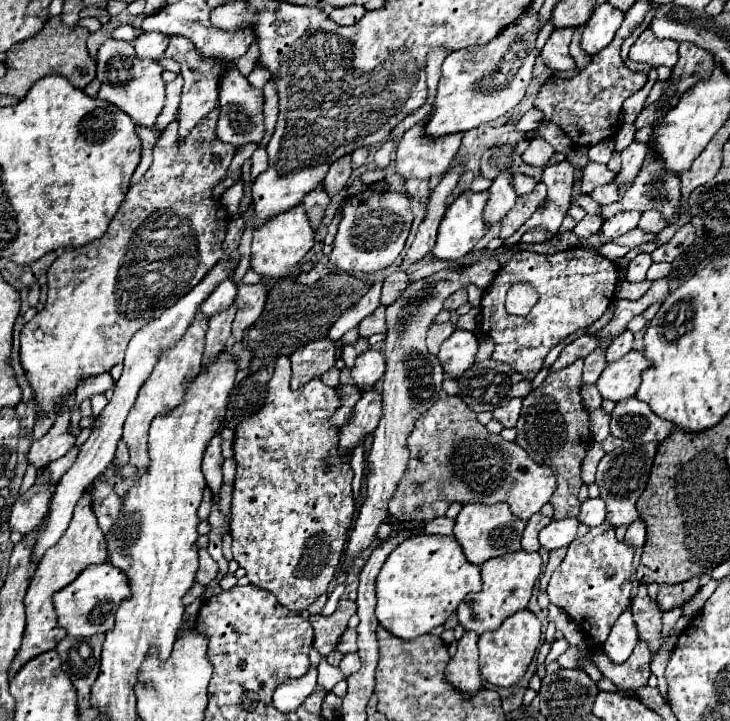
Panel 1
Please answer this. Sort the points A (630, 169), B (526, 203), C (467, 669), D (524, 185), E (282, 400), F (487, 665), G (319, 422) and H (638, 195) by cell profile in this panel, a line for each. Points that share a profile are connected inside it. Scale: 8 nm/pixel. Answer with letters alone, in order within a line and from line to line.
A
B
C
D
E G
F
H

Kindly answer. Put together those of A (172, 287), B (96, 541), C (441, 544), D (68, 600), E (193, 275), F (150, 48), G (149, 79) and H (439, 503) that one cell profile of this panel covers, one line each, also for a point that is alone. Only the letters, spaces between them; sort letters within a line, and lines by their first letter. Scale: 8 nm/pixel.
A E
B
C
D
F
G
H

